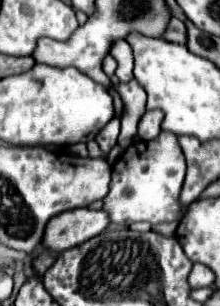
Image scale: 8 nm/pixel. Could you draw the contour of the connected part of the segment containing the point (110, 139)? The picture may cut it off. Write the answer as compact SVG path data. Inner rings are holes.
M114 116L96 136L96 141L104 154L108 154L117 144L120 133L120 118L120 116Z

